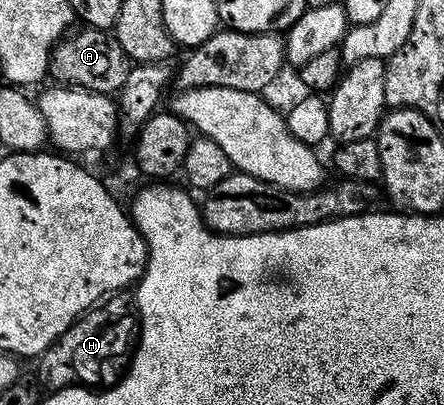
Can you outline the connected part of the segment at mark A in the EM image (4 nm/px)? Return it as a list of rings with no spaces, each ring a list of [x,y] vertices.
[[[96,27],[80,30],[66,34],[54,44],[50,53],[48,78],[57,85],[82,87],[104,95],[120,92],[131,66],[129,54],[125,52],[123,45],[119,45],[116,34],[108,30]]]

